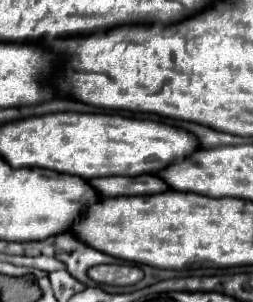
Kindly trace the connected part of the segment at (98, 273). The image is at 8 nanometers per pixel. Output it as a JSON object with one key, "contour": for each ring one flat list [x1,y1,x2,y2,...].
{"contour":[[108,264,108,266,92,266,88,276,96,284,110,284,110,286,130,286,136,284,144,274,134,264]]}

